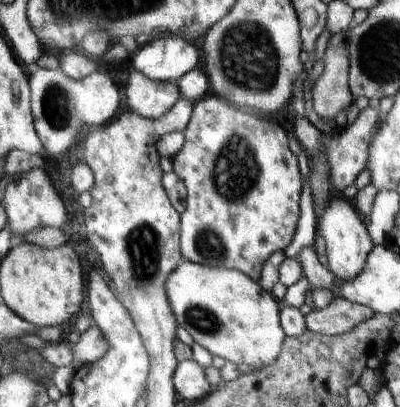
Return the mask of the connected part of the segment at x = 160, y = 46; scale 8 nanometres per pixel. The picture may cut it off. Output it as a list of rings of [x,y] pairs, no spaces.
[[[162,36],[151,40],[135,55],[131,54],[132,65],[137,72],[157,82],[175,82],[184,77],[200,63],[200,50],[179,36]]]

